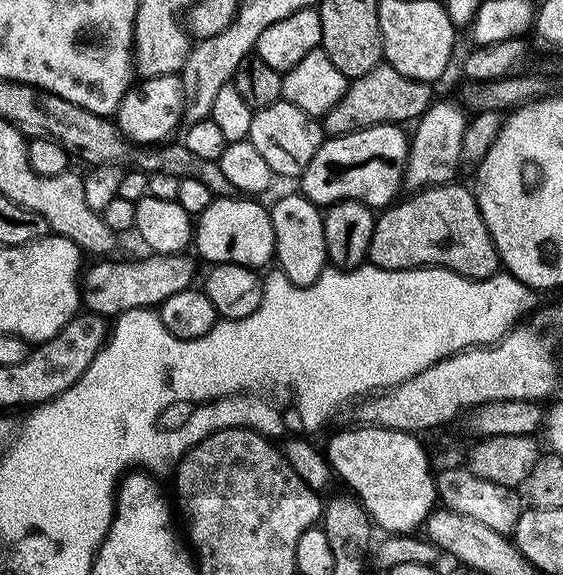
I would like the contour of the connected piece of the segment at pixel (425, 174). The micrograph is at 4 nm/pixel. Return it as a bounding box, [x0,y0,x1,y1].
[402,98,468,189]

